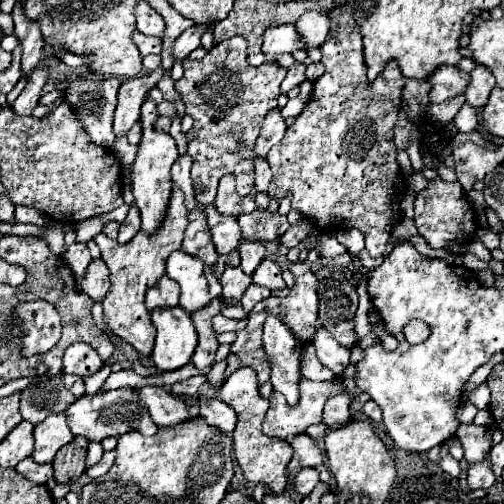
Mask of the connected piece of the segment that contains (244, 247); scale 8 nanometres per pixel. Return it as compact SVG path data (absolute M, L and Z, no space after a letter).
M243 242L239 246L239 252L241 252L241 270L251 276L265 258L265 246L261 242Z

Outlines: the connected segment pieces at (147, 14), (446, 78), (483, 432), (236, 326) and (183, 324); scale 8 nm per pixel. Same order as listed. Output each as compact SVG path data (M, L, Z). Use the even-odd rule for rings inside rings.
M137 2L135 6L135 24L137 24L137 30L141 34L147 34L147 36L159 36L163 34L163 18L147 6L147 2Z
M437 66L427 82L431 86L429 90L429 102L439 104L445 102L447 98L457 96L459 92L465 92L465 82L467 82L467 72L455 68L455 66Z
M461 424L457 428L455 434L465 450L465 460L469 464L473 462L481 462L485 458L485 454L489 452L489 448L493 446L491 442L491 432L485 426L477 426L477 424Z
M217 314L213 318L213 330L217 334L223 334L223 332L237 332L237 330L243 330L247 324L247 320L231 320L231 318L225 318L223 314Z
M157 308L151 312L151 322L157 328L151 360L165 370L177 370L191 360L197 346L197 332L191 316L181 308Z

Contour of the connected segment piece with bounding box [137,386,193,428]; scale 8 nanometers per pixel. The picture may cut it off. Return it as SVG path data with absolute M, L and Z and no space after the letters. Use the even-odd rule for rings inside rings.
M143 386L137 392L139 392L139 400L147 406L153 422L157 422L157 426L161 426L161 428L173 426L173 424L193 416L191 410L187 408L187 404L183 402L183 398L169 394L167 388Z

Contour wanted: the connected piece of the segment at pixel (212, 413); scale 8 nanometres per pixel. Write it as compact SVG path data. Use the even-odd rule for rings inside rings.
M211 398L211 400L203 402L199 408L199 416L207 424L211 424L211 426L227 432L227 434L231 434L235 430L235 424L237 424L235 410L231 406L227 406L225 402L221 402L219 398Z

